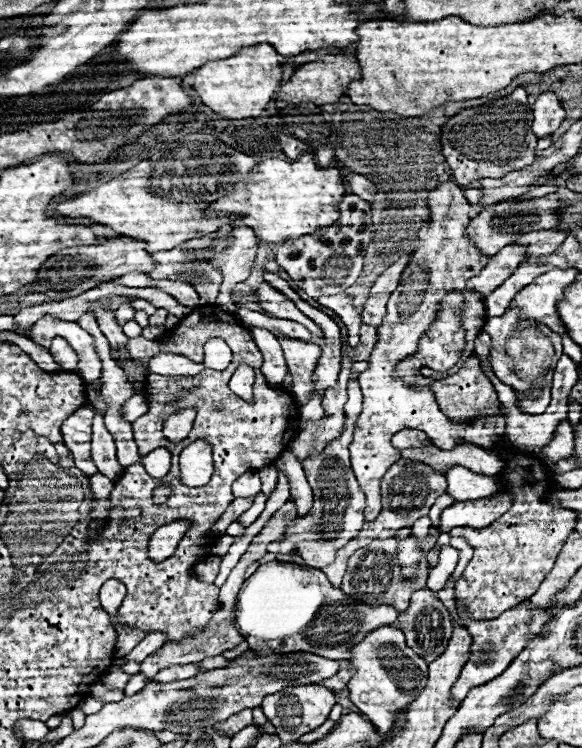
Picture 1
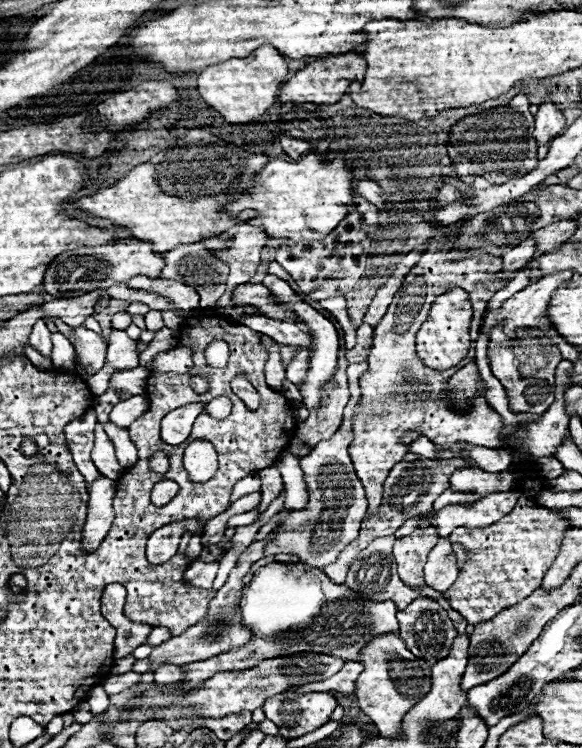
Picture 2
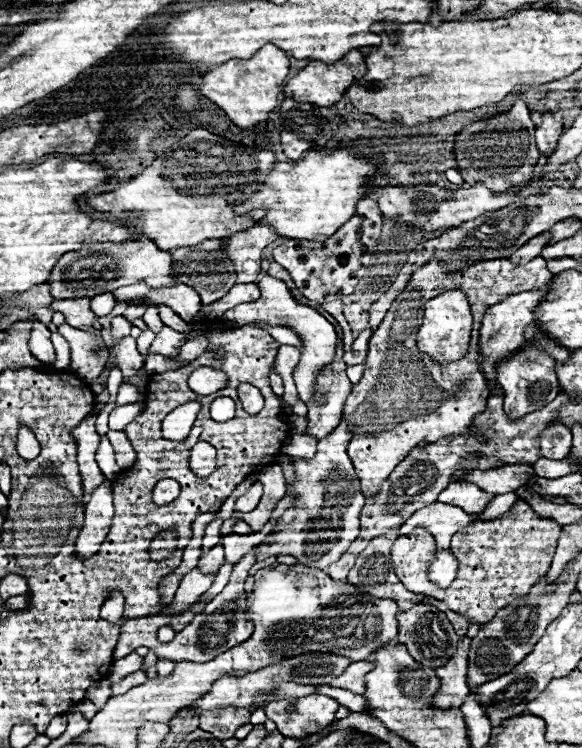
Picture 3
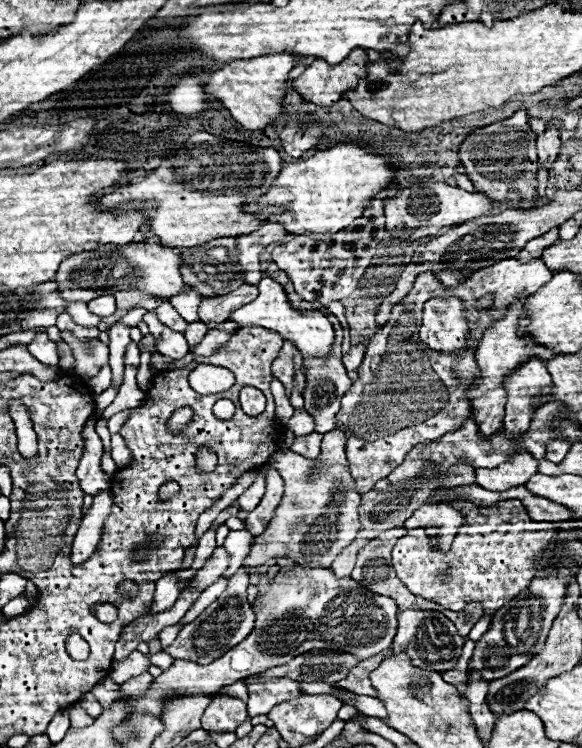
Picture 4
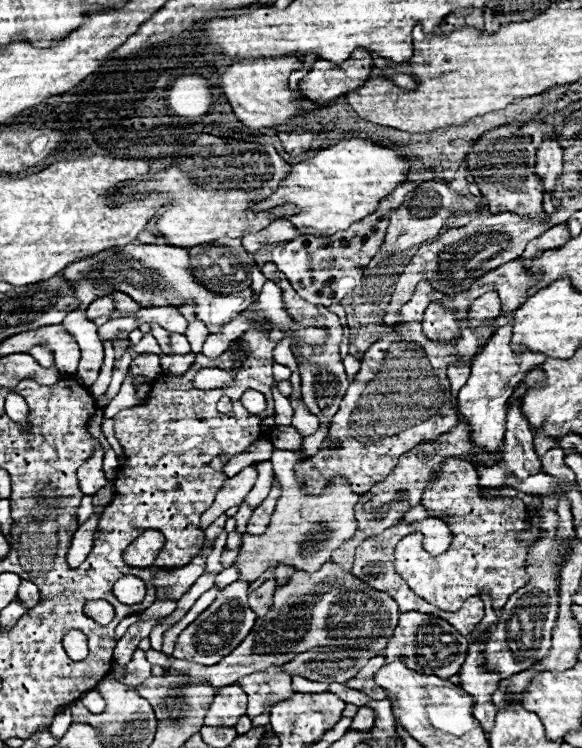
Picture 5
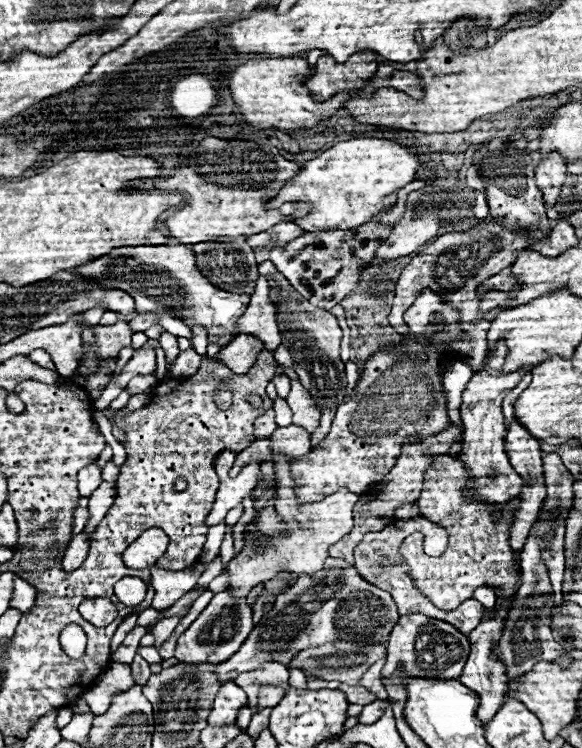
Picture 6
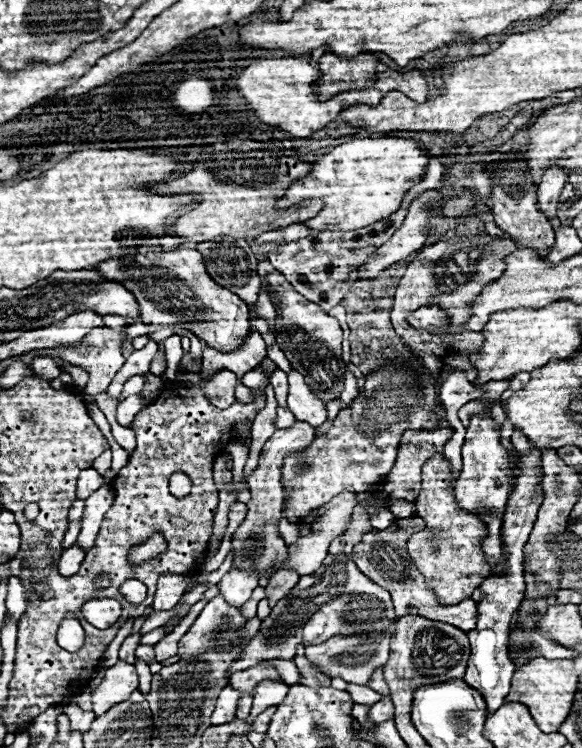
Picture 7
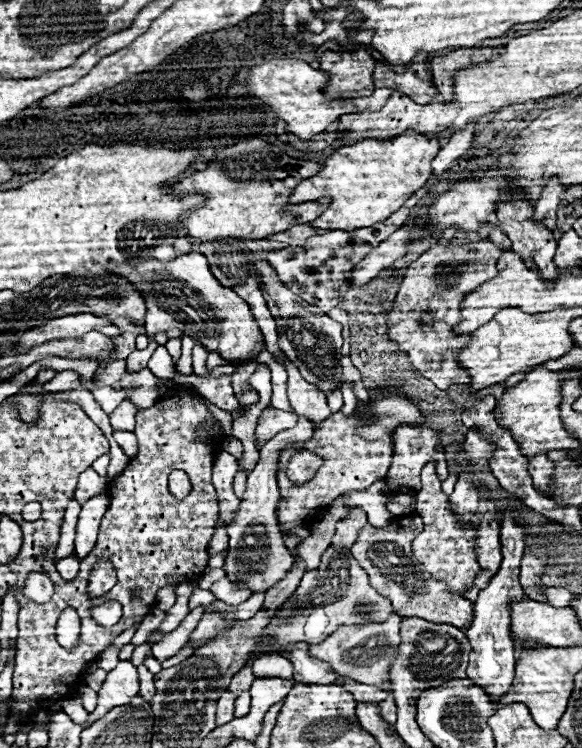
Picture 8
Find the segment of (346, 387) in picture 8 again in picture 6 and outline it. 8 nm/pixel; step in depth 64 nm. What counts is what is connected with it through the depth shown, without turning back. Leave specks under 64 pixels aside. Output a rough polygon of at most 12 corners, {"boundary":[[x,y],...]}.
{"boundary":[[346,362],[346,400],[352,392],[356,380],[360,378],[360,370],[354,362]]}

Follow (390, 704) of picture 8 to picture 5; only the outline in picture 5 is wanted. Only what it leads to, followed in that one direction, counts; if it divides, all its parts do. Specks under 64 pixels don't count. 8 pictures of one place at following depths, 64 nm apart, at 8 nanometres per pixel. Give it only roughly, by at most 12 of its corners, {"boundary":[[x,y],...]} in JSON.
{"boundary":[[362,706],[352,718],[350,730],[370,732],[374,714]]}

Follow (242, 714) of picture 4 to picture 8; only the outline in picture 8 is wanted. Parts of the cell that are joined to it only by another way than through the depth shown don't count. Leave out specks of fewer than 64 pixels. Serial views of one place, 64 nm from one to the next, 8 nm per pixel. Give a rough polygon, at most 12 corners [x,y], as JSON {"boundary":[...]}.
{"boundary":[[224,690],[216,708],[216,726],[234,718],[236,694]]}

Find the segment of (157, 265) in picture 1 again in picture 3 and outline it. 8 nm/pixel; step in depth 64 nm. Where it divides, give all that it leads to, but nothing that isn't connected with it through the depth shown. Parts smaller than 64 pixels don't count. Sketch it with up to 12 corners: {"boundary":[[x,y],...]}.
{"boundary":[[220,240],[172,250],[172,276],[202,306],[234,286]]}

